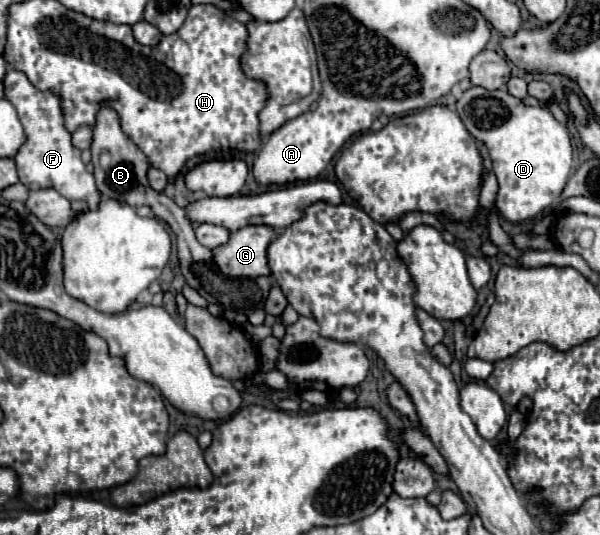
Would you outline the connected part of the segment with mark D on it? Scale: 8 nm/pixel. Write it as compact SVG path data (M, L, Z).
M469 87L463 93L463 97L457 101L457 113L463 125L467 127L467 131L477 141L483 141L489 149L489 155L493 159L493 173L499 181L495 209L499 211L501 217L505 217L507 221L525 221L525 219L535 217L549 205L555 205L561 199L561 191L571 171L573 147L571 147L567 127L561 125L545 105L527 107L521 103L521 99L509 95L505 89L489 91L483 87Z

